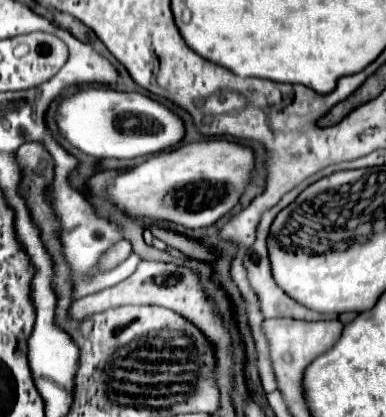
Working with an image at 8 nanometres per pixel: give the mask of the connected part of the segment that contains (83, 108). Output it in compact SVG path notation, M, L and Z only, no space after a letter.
M80 87L58 105L58 131L78 151L96 159L132 159L174 147L184 137L184 125L170 109L140 93L122 93L108 87Z

